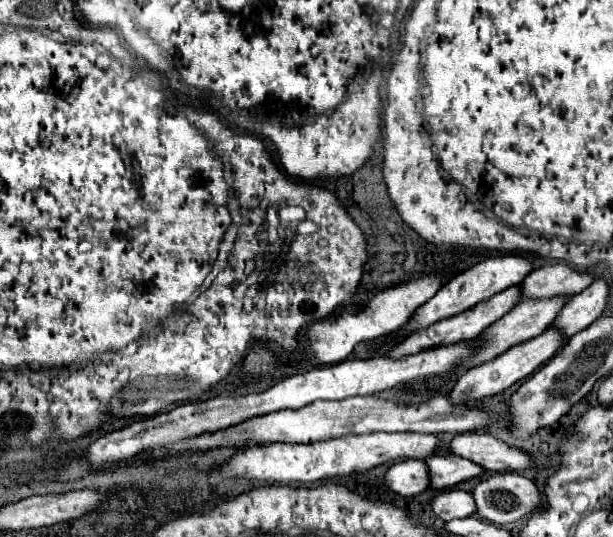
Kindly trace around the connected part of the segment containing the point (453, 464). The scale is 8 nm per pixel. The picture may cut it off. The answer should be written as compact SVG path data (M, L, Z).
M429 456L425 460L429 468L429 486L435 490L453 488L455 484L481 476L485 470L459 456Z

